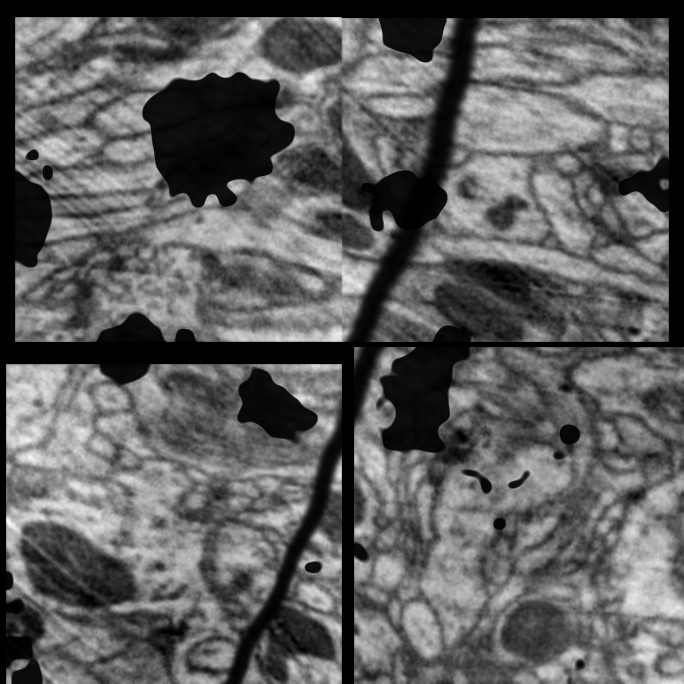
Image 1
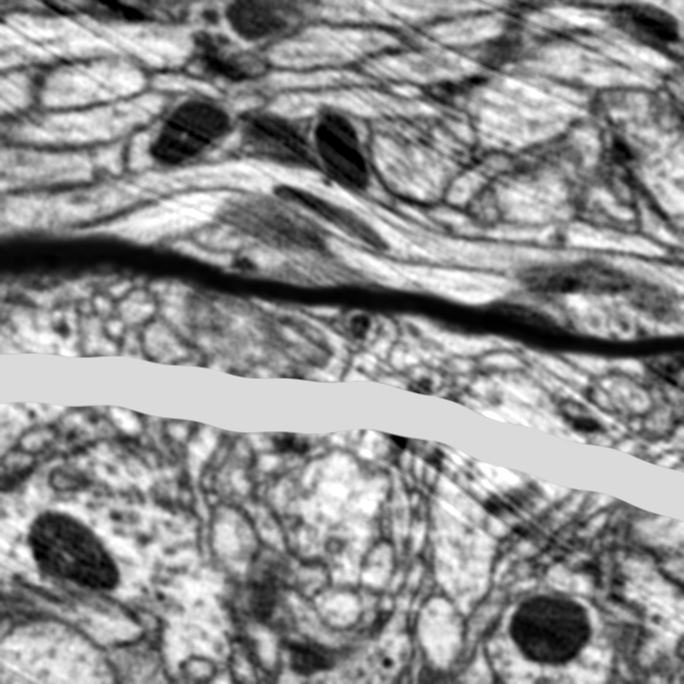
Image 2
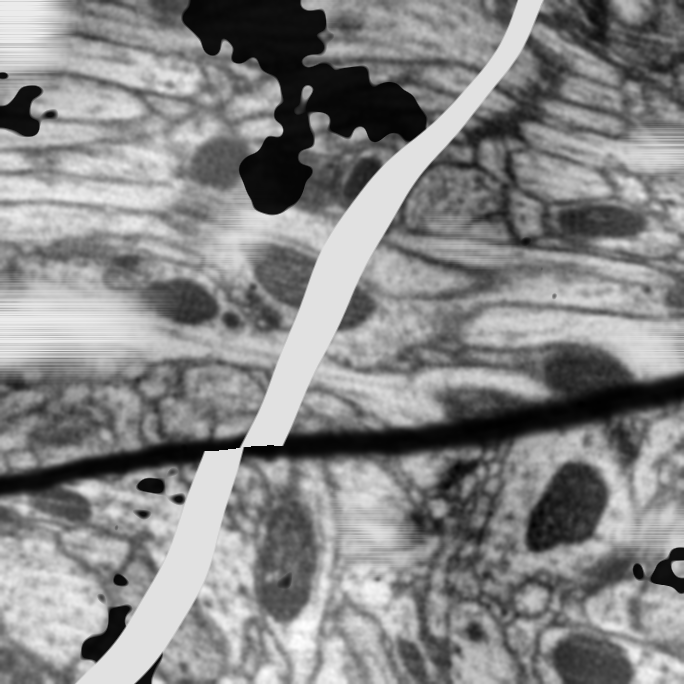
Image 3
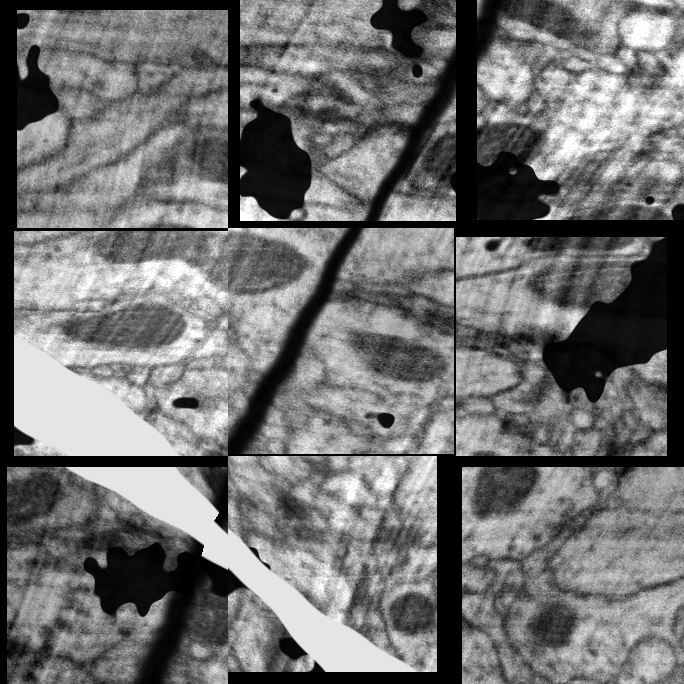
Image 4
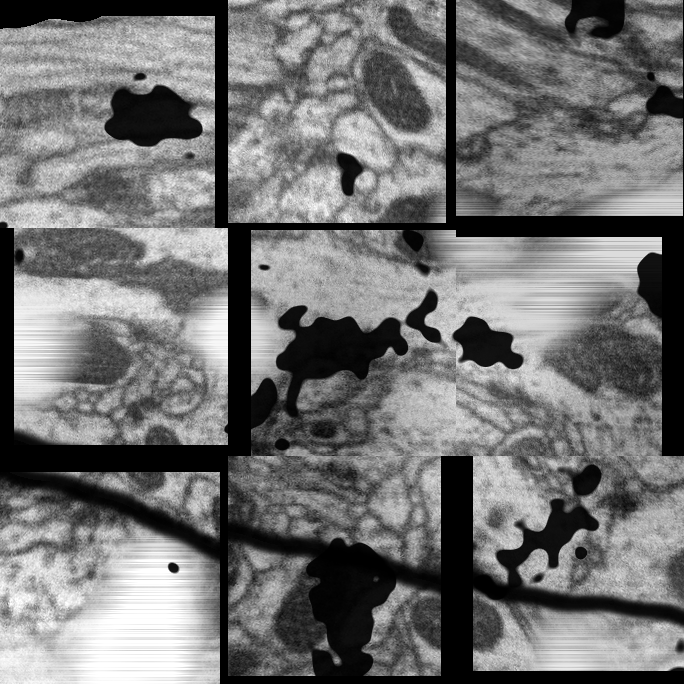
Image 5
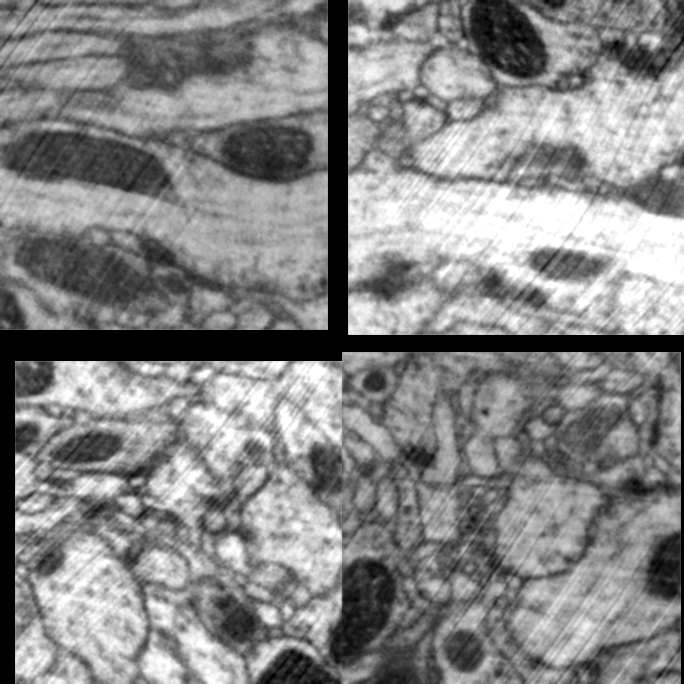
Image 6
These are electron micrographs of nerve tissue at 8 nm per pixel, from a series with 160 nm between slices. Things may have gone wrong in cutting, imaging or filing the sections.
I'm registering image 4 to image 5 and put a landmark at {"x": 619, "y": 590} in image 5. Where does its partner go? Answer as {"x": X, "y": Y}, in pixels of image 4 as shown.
{"x": 610, "y": 534}

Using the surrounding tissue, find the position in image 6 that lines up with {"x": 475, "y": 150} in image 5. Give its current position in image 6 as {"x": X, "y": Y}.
{"x": 569, "y": 97}

